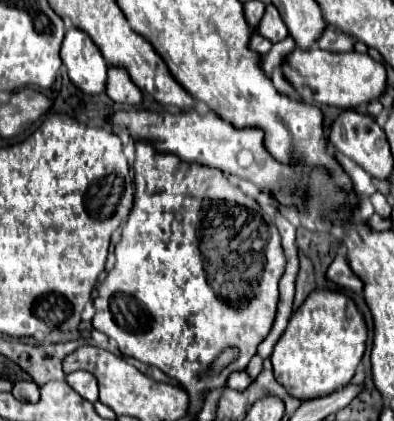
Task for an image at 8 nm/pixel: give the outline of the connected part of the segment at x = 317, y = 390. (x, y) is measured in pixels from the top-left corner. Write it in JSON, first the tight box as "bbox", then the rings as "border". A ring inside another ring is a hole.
{"bbox":[271,289,367,401],"border":[[[317,289],[291,315],[285,333],[271,353],[275,379],[291,397],[301,401],[331,395],[333,391],[343,389],[355,375],[355,369],[365,353],[365,341],[367,327],[353,299],[341,291]]]}

